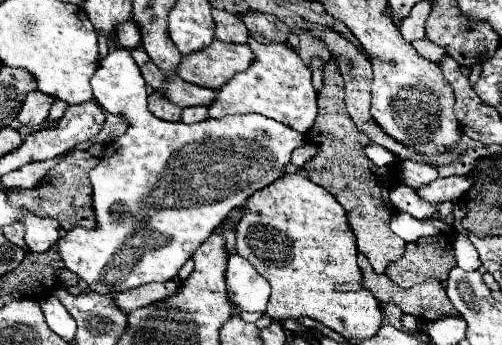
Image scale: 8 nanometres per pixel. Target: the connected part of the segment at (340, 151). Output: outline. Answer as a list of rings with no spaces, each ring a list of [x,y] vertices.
[[[334,61],[324,67],[322,91],[318,95],[318,115],[314,127],[306,139],[318,147],[318,155],[306,163],[306,173],[312,183],[324,187],[344,207],[348,223],[356,233],[358,251],[368,257],[376,273],[384,273],[386,265],[404,255],[404,241],[390,231],[390,219],[394,215],[392,203],[388,203],[388,191],[398,183],[388,167],[376,167],[364,155],[364,145],[370,139],[360,133],[354,121],[344,111],[344,81]]]

